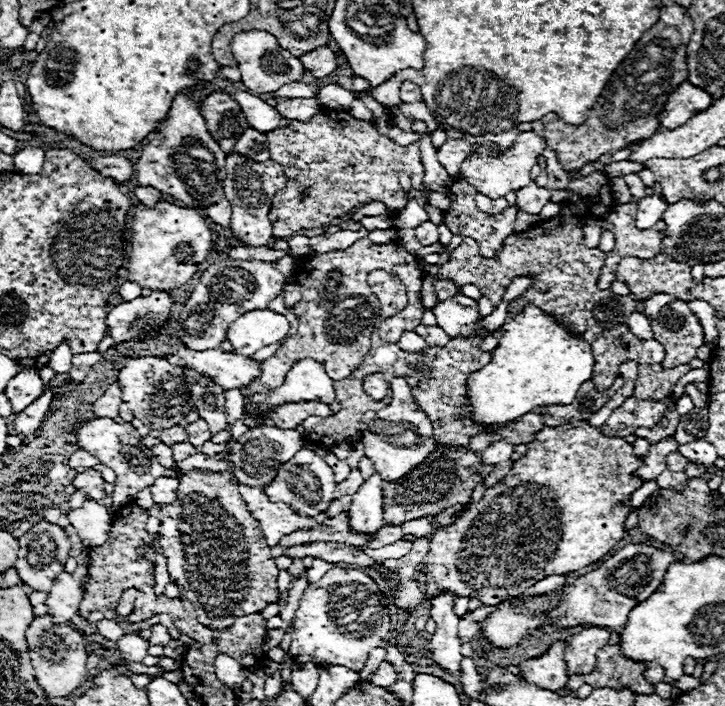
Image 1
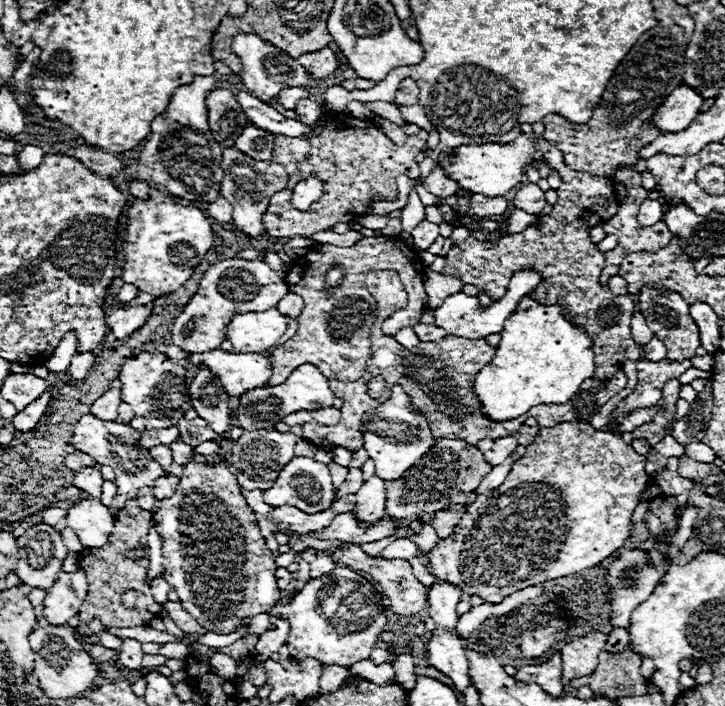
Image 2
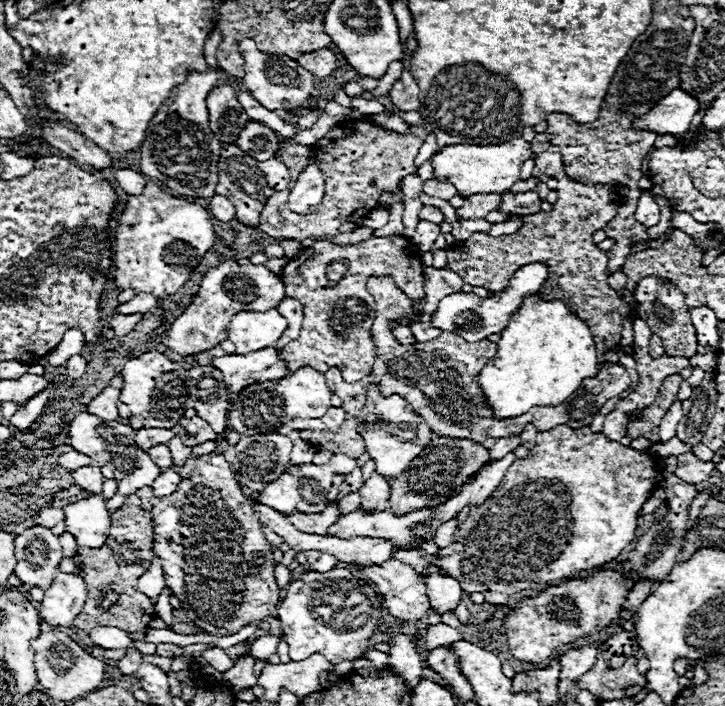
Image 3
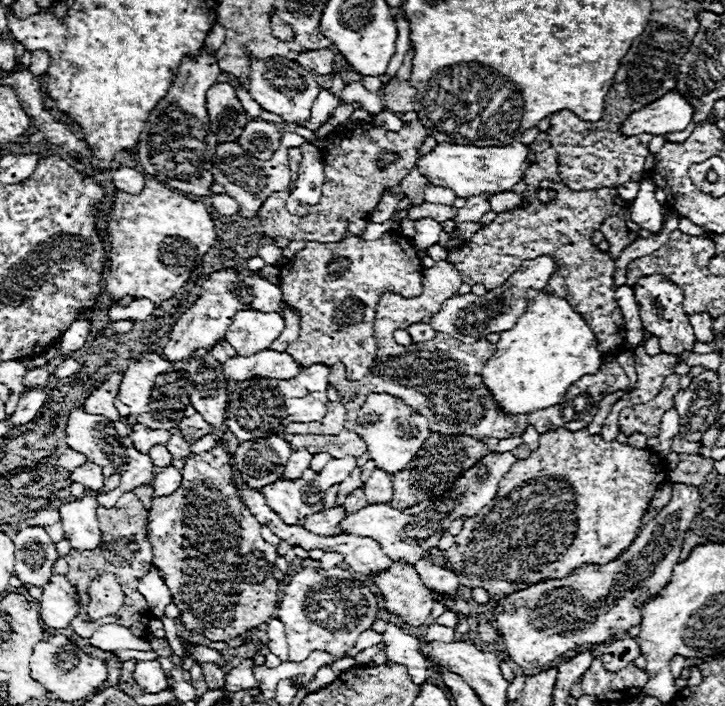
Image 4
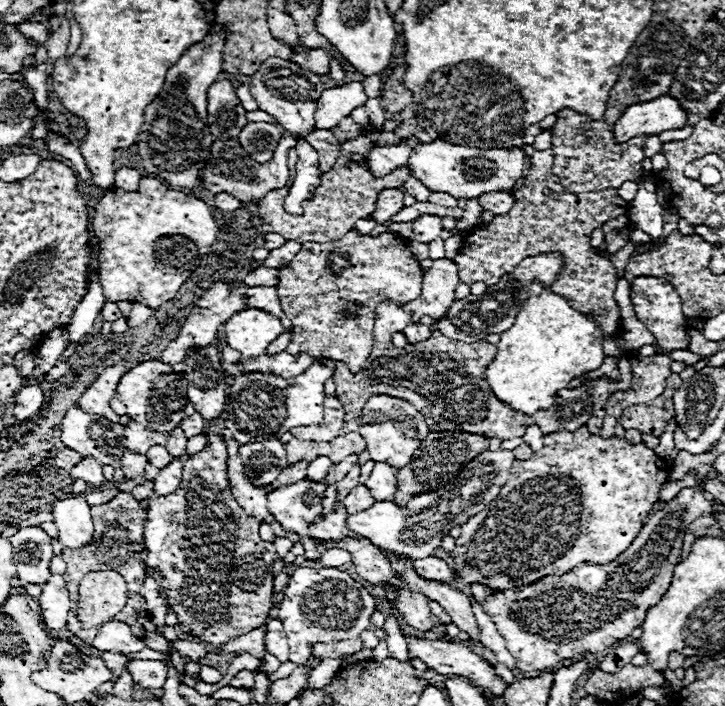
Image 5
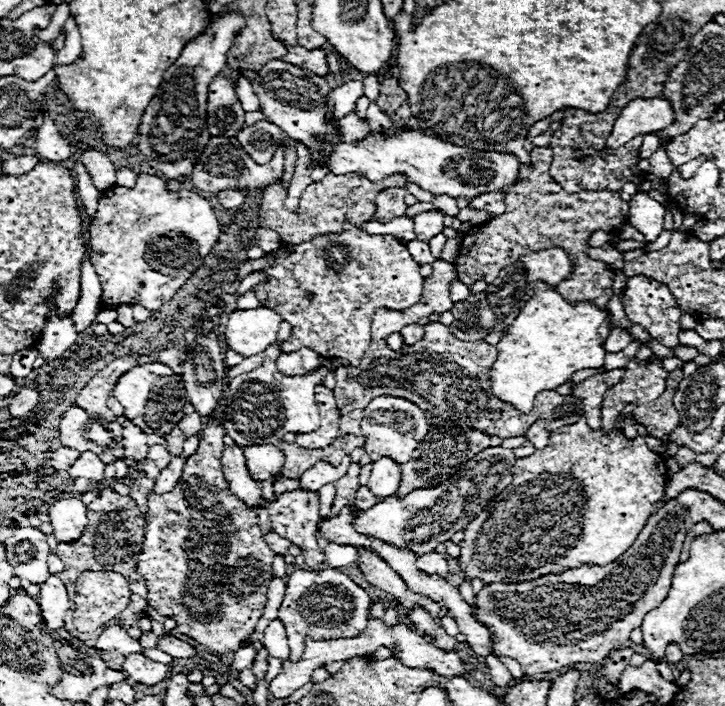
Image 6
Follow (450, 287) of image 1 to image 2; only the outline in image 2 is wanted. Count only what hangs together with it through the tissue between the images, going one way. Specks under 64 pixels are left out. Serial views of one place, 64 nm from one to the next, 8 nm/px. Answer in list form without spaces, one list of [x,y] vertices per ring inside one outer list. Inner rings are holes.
[[[428,266],[424,268],[424,274],[436,274],[436,276],[428,276],[424,280],[424,288],[426,288],[426,294],[430,298],[426,308],[430,308],[430,310],[436,310],[440,306],[440,302],[444,302],[444,298],[460,292],[462,286],[464,286],[456,276],[442,274],[442,272],[434,272]]]

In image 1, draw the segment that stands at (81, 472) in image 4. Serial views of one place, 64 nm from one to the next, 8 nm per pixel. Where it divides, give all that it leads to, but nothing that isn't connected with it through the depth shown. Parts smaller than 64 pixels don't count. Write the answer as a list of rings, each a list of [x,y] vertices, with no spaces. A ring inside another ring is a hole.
[[[88,468],[88,470],[80,472],[80,474],[74,478],[72,484],[74,484],[80,492],[84,492],[88,498],[96,498],[96,500],[104,498],[104,480],[102,480],[100,472],[94,470],[94,468]]]

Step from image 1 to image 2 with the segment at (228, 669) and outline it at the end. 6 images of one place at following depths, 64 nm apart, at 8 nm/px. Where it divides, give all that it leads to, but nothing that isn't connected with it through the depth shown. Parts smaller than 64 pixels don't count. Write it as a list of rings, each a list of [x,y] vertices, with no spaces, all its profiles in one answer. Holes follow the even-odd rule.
[[[214,652],[210,656],[210,666],[218,672],[218,676],[226,678],[226,680],[234,680],[236,676],[236,660],[230,658],[228,654],[222,654],[222,652]]]

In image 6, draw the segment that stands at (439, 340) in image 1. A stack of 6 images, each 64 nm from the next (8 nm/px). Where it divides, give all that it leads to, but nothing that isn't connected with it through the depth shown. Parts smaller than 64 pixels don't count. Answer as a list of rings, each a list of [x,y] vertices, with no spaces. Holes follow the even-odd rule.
[[[416,324],[416,326],[404,326],[404,330],[400,330],[400,334],[404,338],[404,344],[412,346],[412,344],[416,344],[424,336],[424,328],[420,324]]]

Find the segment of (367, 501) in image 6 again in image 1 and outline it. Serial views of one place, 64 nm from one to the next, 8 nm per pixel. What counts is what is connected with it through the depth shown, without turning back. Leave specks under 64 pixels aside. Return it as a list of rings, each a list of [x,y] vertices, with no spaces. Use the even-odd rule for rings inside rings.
[[[338,498],[328,506],[328,516],[338,516],[340,512],[348,512],[352,498]]]

